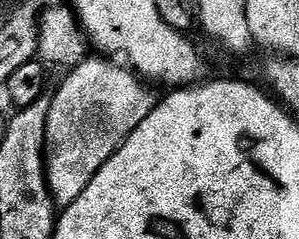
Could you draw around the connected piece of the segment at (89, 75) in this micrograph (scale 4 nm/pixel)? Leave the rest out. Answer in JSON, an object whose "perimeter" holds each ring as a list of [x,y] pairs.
{"perimeter":[[[102,56],[87,57],[73,70],[65,75],[54,98],[49,101],[50,112],[46,121],[46,181],[50,193],[59,203],[69,204],[77,200],[92,184],[96,172],[100,172],[102,165],[144,124],[144,120],[155,108],[156,97],[149,85],[139,78],[133,69],[125,65],[116,66],[115,61],[107,60]]]}

